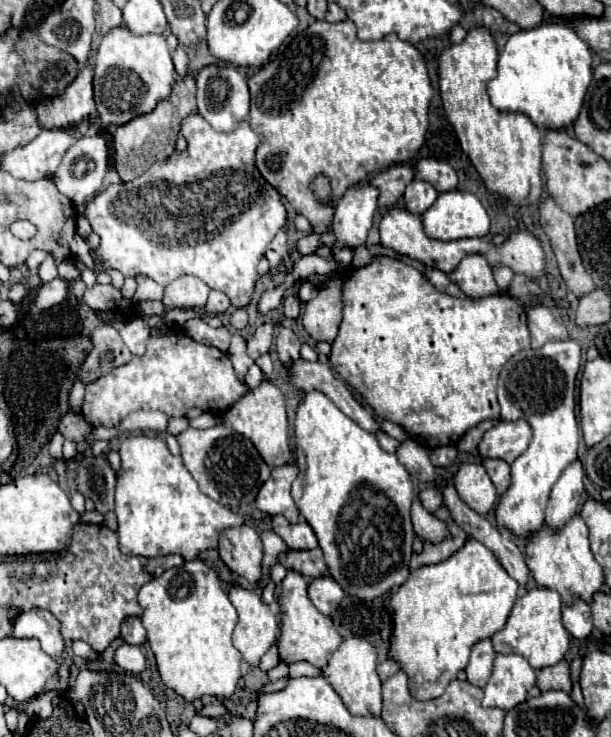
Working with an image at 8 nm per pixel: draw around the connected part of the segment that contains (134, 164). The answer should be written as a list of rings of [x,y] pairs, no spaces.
[[[186,75],[178,85],[174,85],[170,99],[160,101],[152,113],[140,115],[130,123],[120,125],[113,134],[114,169],[118,171],[120,179],[124,183],[132,181],[140,173],[148,171],[150,165],[154,165],[156,161],[168,159],[170,153],[174,151],[182,121],[192,113],[196,113],[196,81],[192,75]]]

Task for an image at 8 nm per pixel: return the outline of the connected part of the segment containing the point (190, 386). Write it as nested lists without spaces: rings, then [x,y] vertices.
[[[172,329],[168,335],[152,335],[146,355],[132,357],[120,369],[112,369],[112,373],[88,383],[82,413],[94,427],[118,427],[126,415],[140,409],[178,417],[198,407],[216,415],[224,413],[248,391],[248,385],[238,379],[226,353],[190,339],[182,329]]]

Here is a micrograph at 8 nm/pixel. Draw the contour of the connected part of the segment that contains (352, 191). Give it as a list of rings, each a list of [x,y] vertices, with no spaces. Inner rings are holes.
[[[358,183],[350,187],[344,193],[334,215],[332,231],[336,235],[336,241],[332,245],[332,253],[346,247],[356,249],[364,245],[376,209],[378,209],[378,189],[374,189],[368,183]]]

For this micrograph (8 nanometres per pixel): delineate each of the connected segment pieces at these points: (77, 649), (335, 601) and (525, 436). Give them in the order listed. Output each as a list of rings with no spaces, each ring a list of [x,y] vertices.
[[[74,641],[74,643],[72,643],[72,651],[74,651],[74,655],[86,657],[86,659],[90,659],[90,661],[94,661],[94,659],[100,657],[100,653],[96,653],[86,641]]]
[[[328,575],[312,579],[308,583],[308,597],[314,603],[314,607],[322,613],[322,615],[334,615],[340,607],[340,601],[344,599],[344,591],[342,587]]]
[[[500,421],[484,433],[478,451],[482,457],[494,457],[512,463],[520,453],[524,453],[524,449],[528,449],[530,439],[532,429],[526,421]]]

